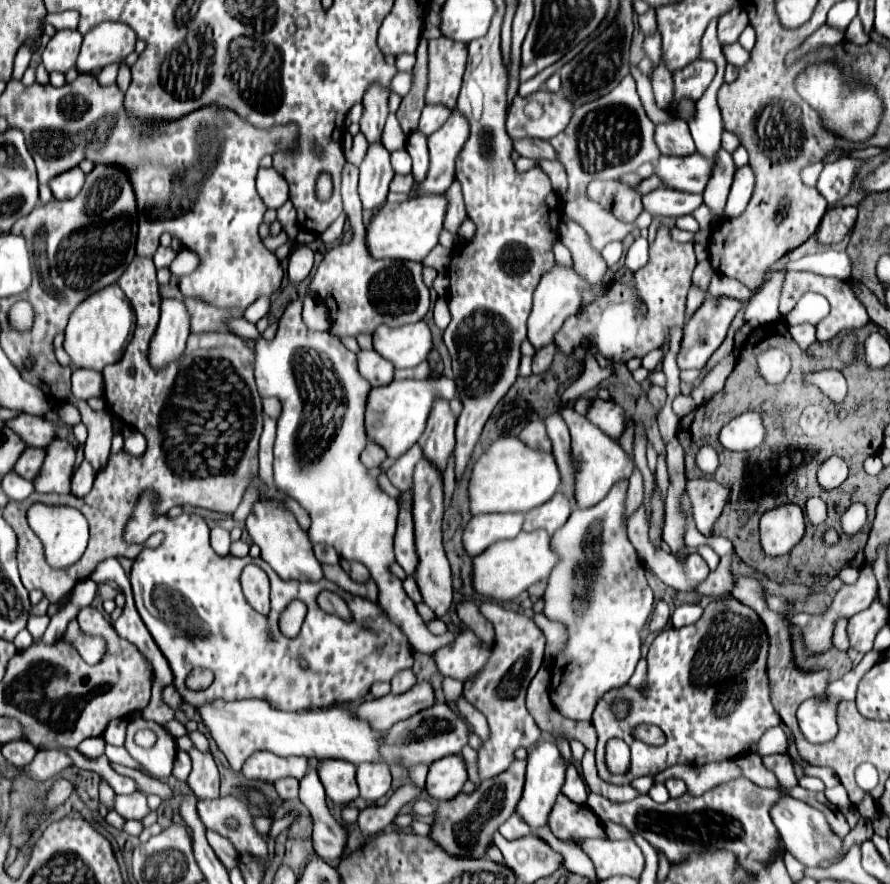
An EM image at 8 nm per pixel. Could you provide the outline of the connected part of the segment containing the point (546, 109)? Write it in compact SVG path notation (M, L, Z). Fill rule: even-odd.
M538 90L526 98L516 96L506 110L506 132L512 140L542 138L550 140L570 122L574 106L548 90Z

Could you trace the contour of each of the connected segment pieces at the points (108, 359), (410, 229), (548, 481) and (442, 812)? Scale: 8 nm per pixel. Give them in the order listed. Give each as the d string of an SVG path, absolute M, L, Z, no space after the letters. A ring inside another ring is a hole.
M110 284L96 294L90 294L82 306L78 306L66 326L64 350L68 352L74 366L102 370L106 364L114 364L124 354L124 344L132 328L132 306L126 300L118 284Z
M412 196L402 204L384 204L376 210L366 226L366 248L368 254L376 260L392 258L392 260L416 260L422 262L426 254L438 244L438 234L444 226L446 214L446 198L444 196Z
M498 438L474 464L468 480L470 514L528 512L548 502L560 486L560 472L550 452L528 448L518 438Z
M514 760L508 770L496 778L488 778L480 784L480 792L460 794L450 802L438 802L438 812L432 824L432 840L444 850L458 856L484 856L486 846L492 842L492 834L502 822L506 822L522 796L522 776L526 770L526 760Z

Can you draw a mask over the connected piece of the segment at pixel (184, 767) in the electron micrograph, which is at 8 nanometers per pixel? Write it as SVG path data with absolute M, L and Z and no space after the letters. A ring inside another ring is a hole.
M178 752L176 762L174 762L174 770L172 770L172 774L174 774L178 780L188 780L190 770L192 770L192 760L190 760L188 752Z

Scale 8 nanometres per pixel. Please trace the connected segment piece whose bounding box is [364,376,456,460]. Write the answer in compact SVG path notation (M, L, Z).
M440 376L438 380L398 380L386 386L372 388L368 394L366 416L364 416L366 436L372 442L380 444L386 450L388 458L398 460L424 432L426 418L430 414L434 398L450 400L454 396L456 396L456 384L446 376Z

